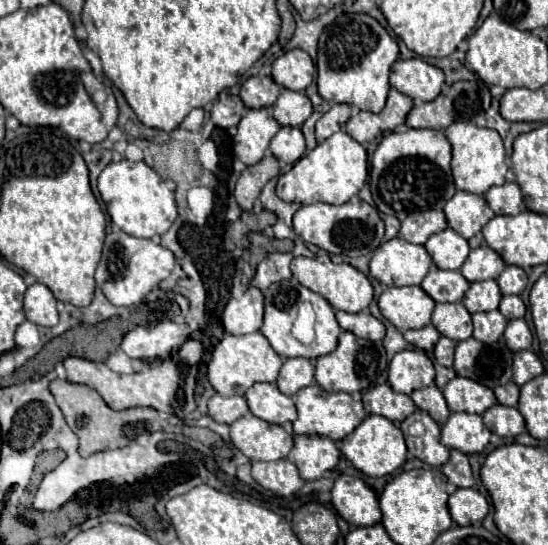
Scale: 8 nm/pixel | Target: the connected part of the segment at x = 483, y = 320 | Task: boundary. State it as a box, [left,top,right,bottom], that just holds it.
[473,310,507,344]

